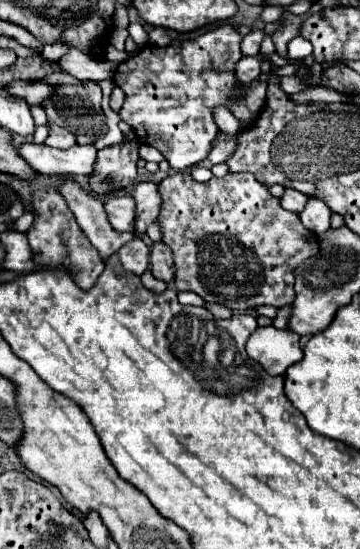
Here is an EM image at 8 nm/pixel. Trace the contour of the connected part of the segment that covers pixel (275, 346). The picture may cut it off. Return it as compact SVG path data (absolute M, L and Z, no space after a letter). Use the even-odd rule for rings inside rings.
M272 325L258 327L246 341L246 353L258 361L266 373L284 375L286 369L302 359L300 337Z

